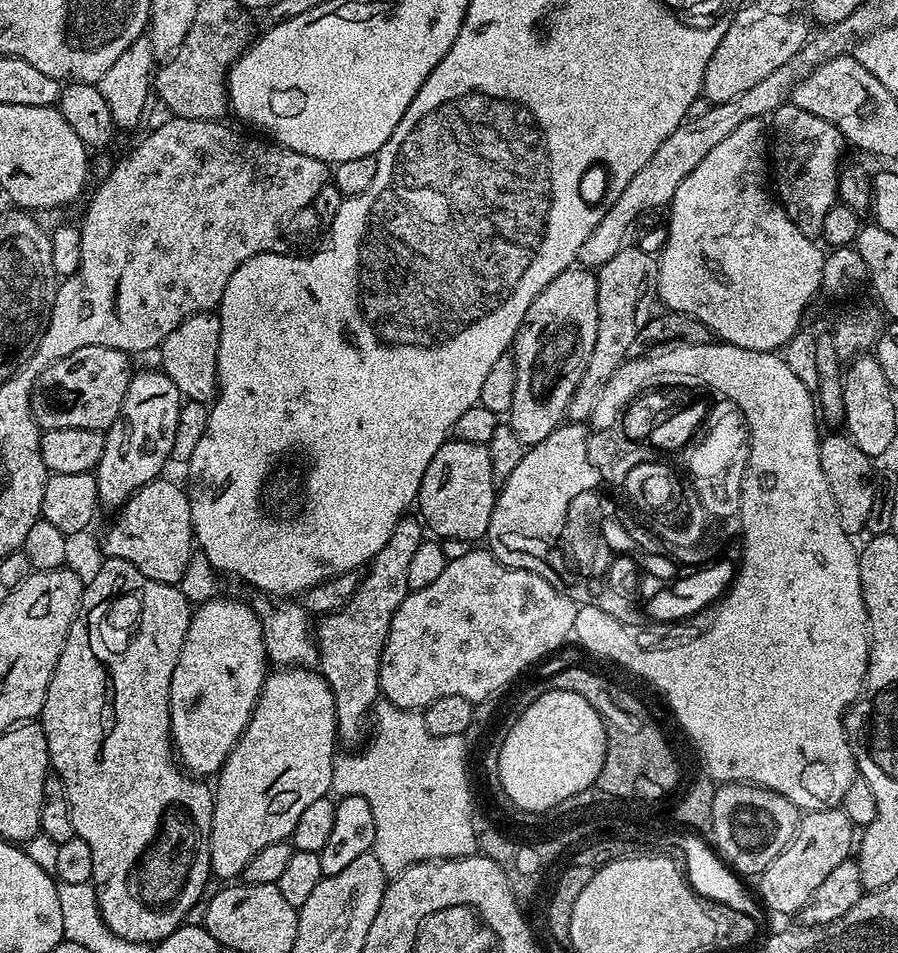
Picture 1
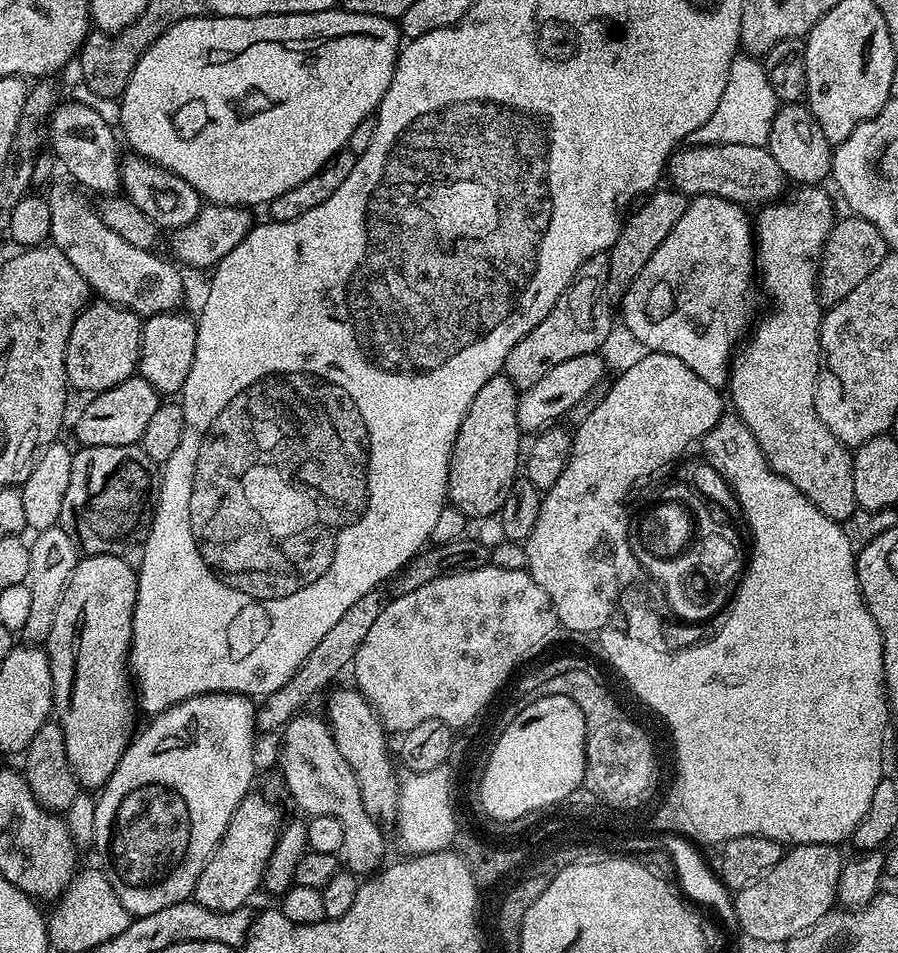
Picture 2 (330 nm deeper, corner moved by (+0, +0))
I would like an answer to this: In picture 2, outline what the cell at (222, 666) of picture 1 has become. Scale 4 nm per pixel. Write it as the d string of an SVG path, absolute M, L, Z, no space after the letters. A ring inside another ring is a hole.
M215 692L214 694L202 694L194 698L186 698L178 702L165 712L157 712L144 729L135 733L134 739L122 754L118 766L112 777L105 782L96 802L94 814L94 849L100 855L99 867L108 877L110 886L114 886L114 894L118 894L118 902L126 906L129 917L145 916L163 910L166 906L174 906L178 902L189 899L196 891L196 883L206 866L206 862L212 857L213 852L220 844L222 834L238 806L253 791L252 775L256 772L256 726L257 705L249 697L230 694L229 692Z

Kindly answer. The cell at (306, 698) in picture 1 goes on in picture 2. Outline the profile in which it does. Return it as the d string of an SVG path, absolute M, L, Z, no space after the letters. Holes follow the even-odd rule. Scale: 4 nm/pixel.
M249 794L240 803L238 810L234 810L219 846L206 862L196 883L196 903L215 912L229 912L245 907L249 903L247 900L256 891L259 893L264 883L264 871L280 837L282 819L278 805L271 804L264 796L256 795Z

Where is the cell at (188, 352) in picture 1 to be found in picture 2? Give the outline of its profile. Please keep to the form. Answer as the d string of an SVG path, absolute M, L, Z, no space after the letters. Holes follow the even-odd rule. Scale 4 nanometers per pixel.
M58 183L51 185L52 193L46 196L50 206L50 240L66 254L66 258L70 258L74 270L86 278L89 289L99 299L128 308L141 318L177 311L184 300L181 269L171 259L163 260L155 256L155 251L139 249L120 238L110 226L104 224L101 213L79 196L81 193L75 187L67 188Z

